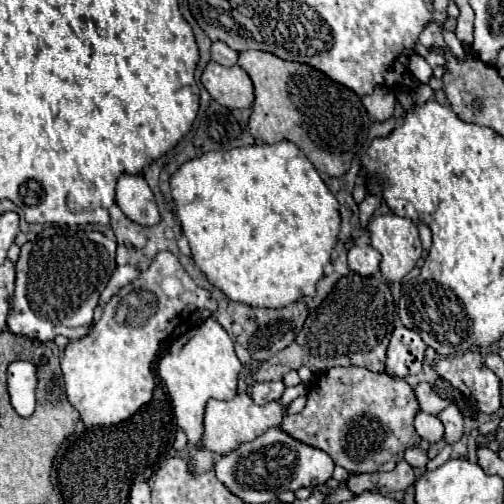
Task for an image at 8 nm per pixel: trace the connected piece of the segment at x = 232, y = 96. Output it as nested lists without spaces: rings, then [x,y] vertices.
[[[208,62],[200,80],[210,96],[222,106],[250,108],[254,102],[252,80],[240,66],[220,66],[218,62]]]

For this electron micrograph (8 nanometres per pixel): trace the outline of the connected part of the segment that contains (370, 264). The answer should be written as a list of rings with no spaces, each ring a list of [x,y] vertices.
[[[356,244],[348,250],[348,266],[360,276],[372,276],[378,272],[380,254],[370,244]]]

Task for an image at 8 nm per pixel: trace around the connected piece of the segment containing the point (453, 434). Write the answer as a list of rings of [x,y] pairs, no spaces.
[[[454,404],[446,406],[446,408],[438,414],[438,418],[442,420],[442,424],[444,424],[444,428],[446,428],[446,432],[444,432],[444,440],[446,440],[448,444],[452,444],[452,442],[456,442],[456,440],[462,438],[464,422],[462,422],[460,410],[458,410]]]

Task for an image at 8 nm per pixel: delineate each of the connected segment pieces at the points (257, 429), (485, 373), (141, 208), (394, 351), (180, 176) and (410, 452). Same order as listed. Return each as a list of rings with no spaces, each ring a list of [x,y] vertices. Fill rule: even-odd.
[[[236,394],[232,400],[210,400],[206,404],[206,416],[204,416],[204,446],[210,452],[216,452],[220,456],[230,454],[244,442],[252,442],[260,434],[264,434],[272,426],[280,426],[284,418],[284,408],[280,402],[268,402],[264,406],[258,406],[252,402],[248,394]]]
[[[480,352],[442,358],[434,370],[454,388],[458,388],[468,400],[474,400],[480,412],[494,414],[500,410],[500,380],[484,366]]]
[[[122,174],[118,178],[116,204],[136,224],[152,226],[160,220],[154,194],[142,174]]]
[[[396,326],[390,338],[388,354],[386,354],[386,374],[404,378],[408,374],[418,374],[422,370],[426,344],[422,342],[416,330],[408,330],[406,326]]]
[[[280,140],[276,144],[254,144],[254,146],[240,146],[232,150],[214,150],[214,152],[204,152],[198,158],[192,158],[184,162],[170,178],[170,190],[172,198],[176,204],[176,216],[182,226],[182,234],[186,236],[190,250],[192,250],[192,260],[194,264],[204,272],[210,284],[220,288],[230,300],[242,302],[248,306],[260,306],[260,308],[284,308],[304,296],[314,296],[316,294],[316,282],[324,276],[324,266],[330,262],[332,248],[338,242],[338,232],[340,232],[340,212],[338,212],[338,200],[334,194],[328,190],[328,186],[322,182],[306,154],[292,142]]]
[[[408,448],[408,450],[406,450],[404,460],[406,460],[410,466],[424,468],[424,466],[426,466],[426,462],[428,462],[428,456],[426,456],[426,452],[424,452],[424,450],[420,450],[420,448]]]

